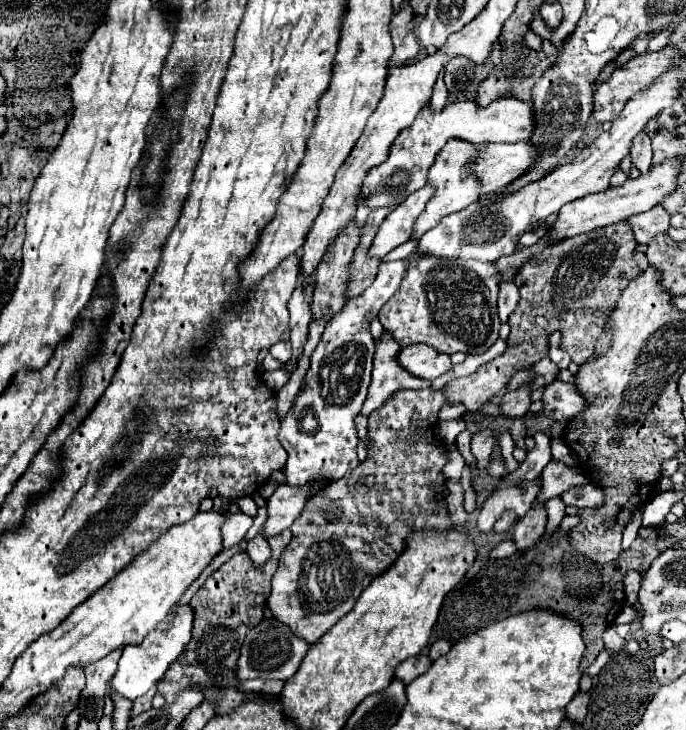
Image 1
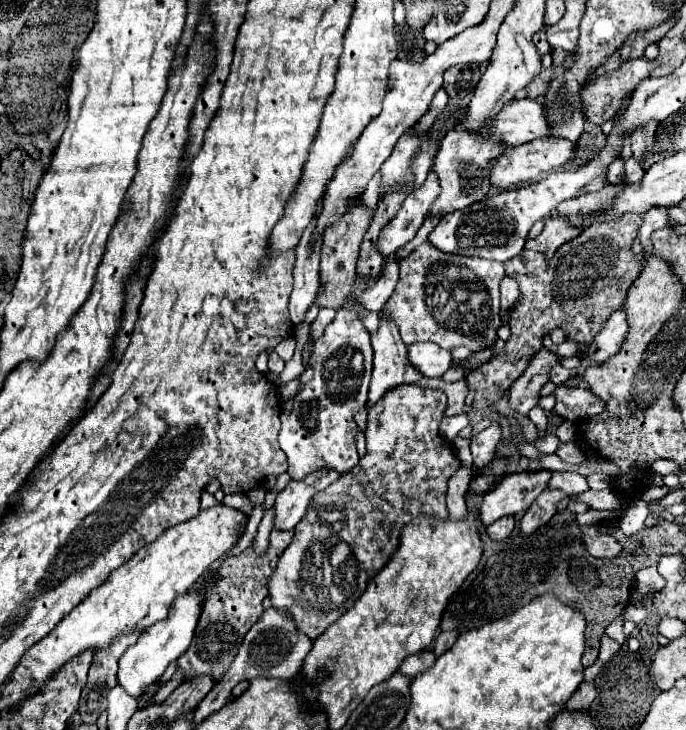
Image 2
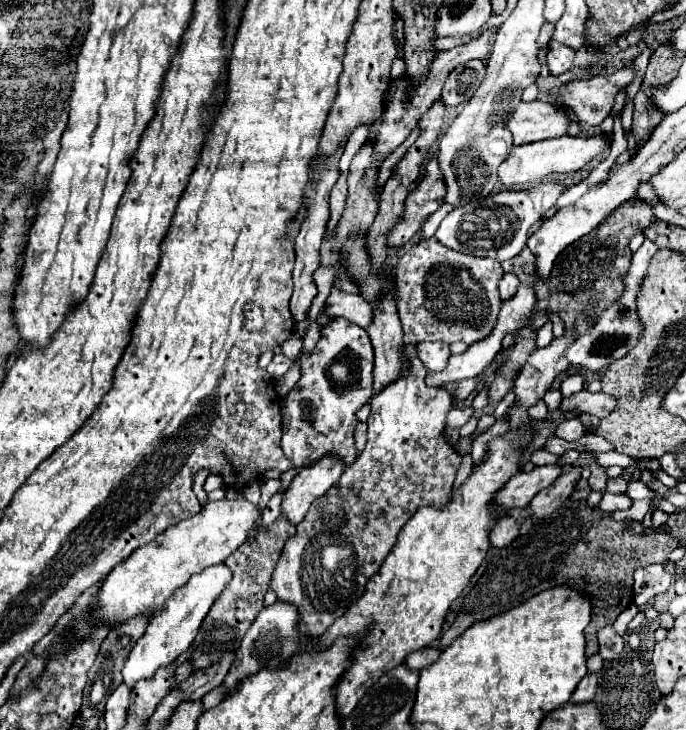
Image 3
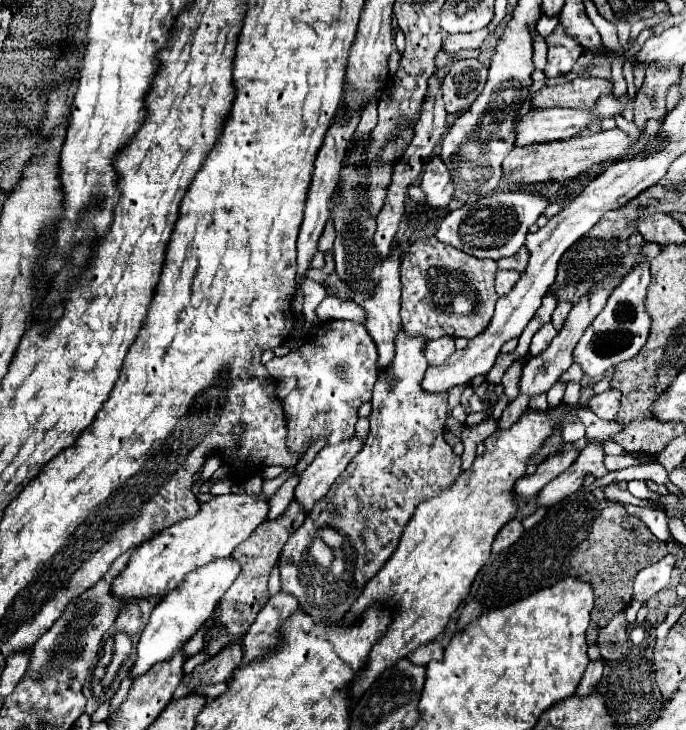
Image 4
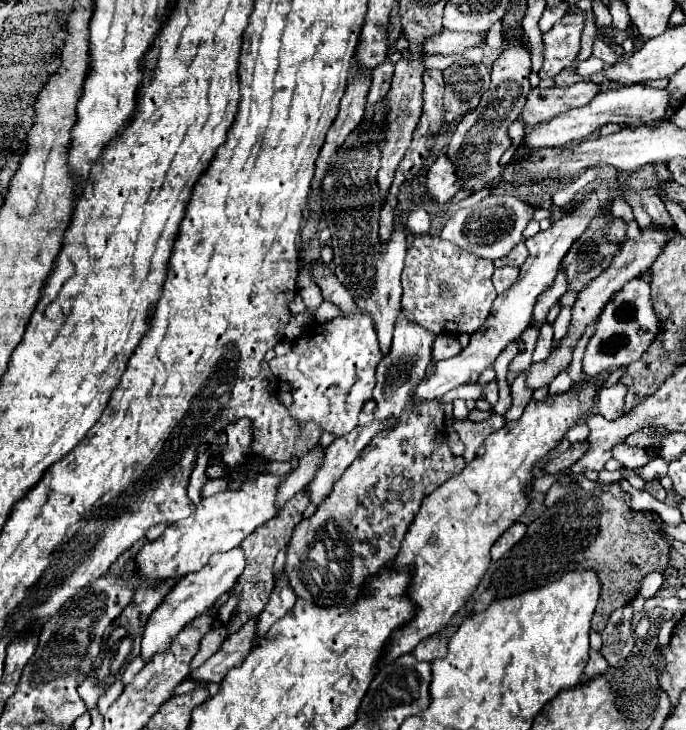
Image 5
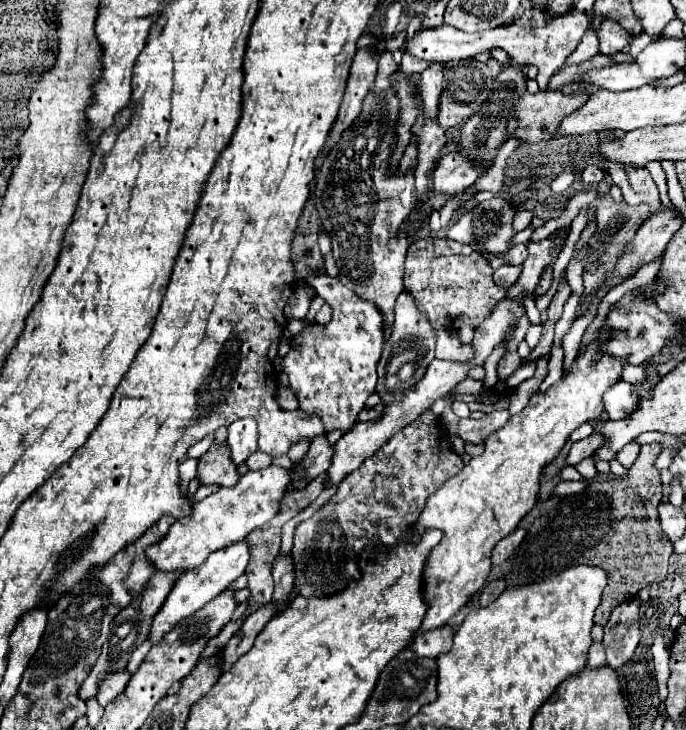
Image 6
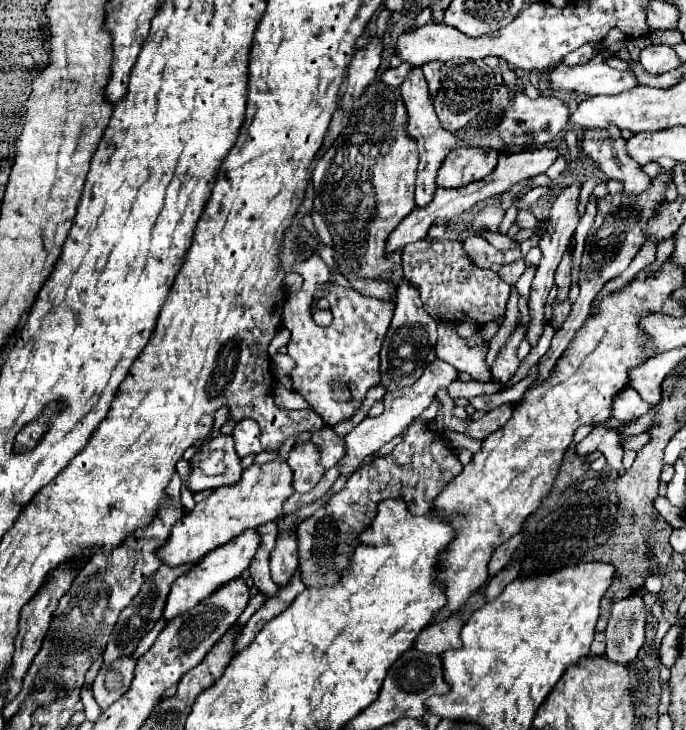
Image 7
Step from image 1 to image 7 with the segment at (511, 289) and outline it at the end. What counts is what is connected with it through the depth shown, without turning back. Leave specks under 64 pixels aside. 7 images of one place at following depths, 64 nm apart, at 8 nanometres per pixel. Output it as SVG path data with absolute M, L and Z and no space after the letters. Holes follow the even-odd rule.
M518 260L518 262L512 262L512 264L502 266L500 272L498 272L498 276L500 276L506 284L514 284L514 282L524 274L524 270L526 270L524 260Z

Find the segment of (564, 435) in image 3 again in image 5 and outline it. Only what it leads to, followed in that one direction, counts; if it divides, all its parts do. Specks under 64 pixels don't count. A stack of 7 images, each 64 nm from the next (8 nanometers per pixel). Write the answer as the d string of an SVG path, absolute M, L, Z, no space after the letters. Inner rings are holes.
M580 422L580 424L576 424L572 430L568 430L566 438L574 444L574 442L582 442L582 440L586 440L586 438L588 438L588 434L590 434L588 426L586 426L584 422Z

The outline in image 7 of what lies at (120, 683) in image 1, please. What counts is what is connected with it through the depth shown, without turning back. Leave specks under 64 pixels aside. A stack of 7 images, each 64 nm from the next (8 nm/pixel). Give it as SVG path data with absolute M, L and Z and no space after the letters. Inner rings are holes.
M246 530L244 534L240 534L240 538L232 538L232 542L228 542L228 546L218 546L218 550L210 550L202 558L200 564L196 564L188 574L182 574L172 584L172 590L168 594L168 602L166 602L166 608L164 608L164 618L170 620L176 614L182 614L184 610L190 610L192 606L196 606L196 602L200 602L202 598L208 598L224 582L230 582L232 578L240 576L250 566L258 546L260 546L258 530Z

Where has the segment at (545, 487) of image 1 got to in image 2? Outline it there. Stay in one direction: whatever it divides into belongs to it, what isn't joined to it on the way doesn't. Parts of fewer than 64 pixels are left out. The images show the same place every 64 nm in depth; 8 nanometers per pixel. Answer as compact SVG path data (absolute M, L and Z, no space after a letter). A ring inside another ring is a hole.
M552 472L552 482L548 484L548 488L562 488L566 490L566 494L578 494L588 490L588 482L576 472Z

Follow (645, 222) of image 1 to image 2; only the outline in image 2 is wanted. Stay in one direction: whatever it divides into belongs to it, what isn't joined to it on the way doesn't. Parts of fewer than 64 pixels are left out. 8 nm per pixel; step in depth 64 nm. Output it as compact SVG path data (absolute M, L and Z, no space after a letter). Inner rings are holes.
M652 208L644 214L644 224L640 226L640 242L642 242L642 258L646 258L650 252L652 252L652 240L650 240L650 234L654 230L658 230L660 226L666 226L668 224L668 212L664 208Z

